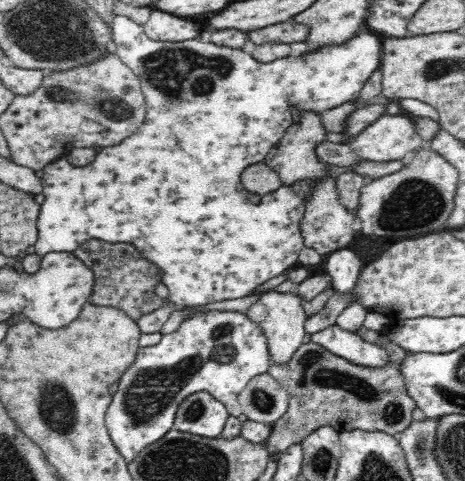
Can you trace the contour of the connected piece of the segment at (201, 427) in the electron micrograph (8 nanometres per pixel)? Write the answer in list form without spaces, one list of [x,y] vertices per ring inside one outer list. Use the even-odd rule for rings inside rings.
[[[196,392],[178,406],[173,429],[201,437],[218,438],[229,417],[230,413],[222,402],[207,392]]]

